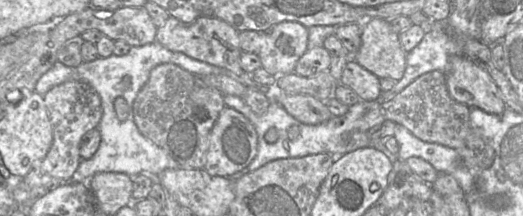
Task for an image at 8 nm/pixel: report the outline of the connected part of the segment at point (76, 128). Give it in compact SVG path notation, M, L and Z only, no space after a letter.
M72 79L52 87L43 96L53 132L53 141L47 154L22 178L29 186L51 187L72 181L81 161L79 152L82 137L98 127L102 117L101 99L87 82Z

